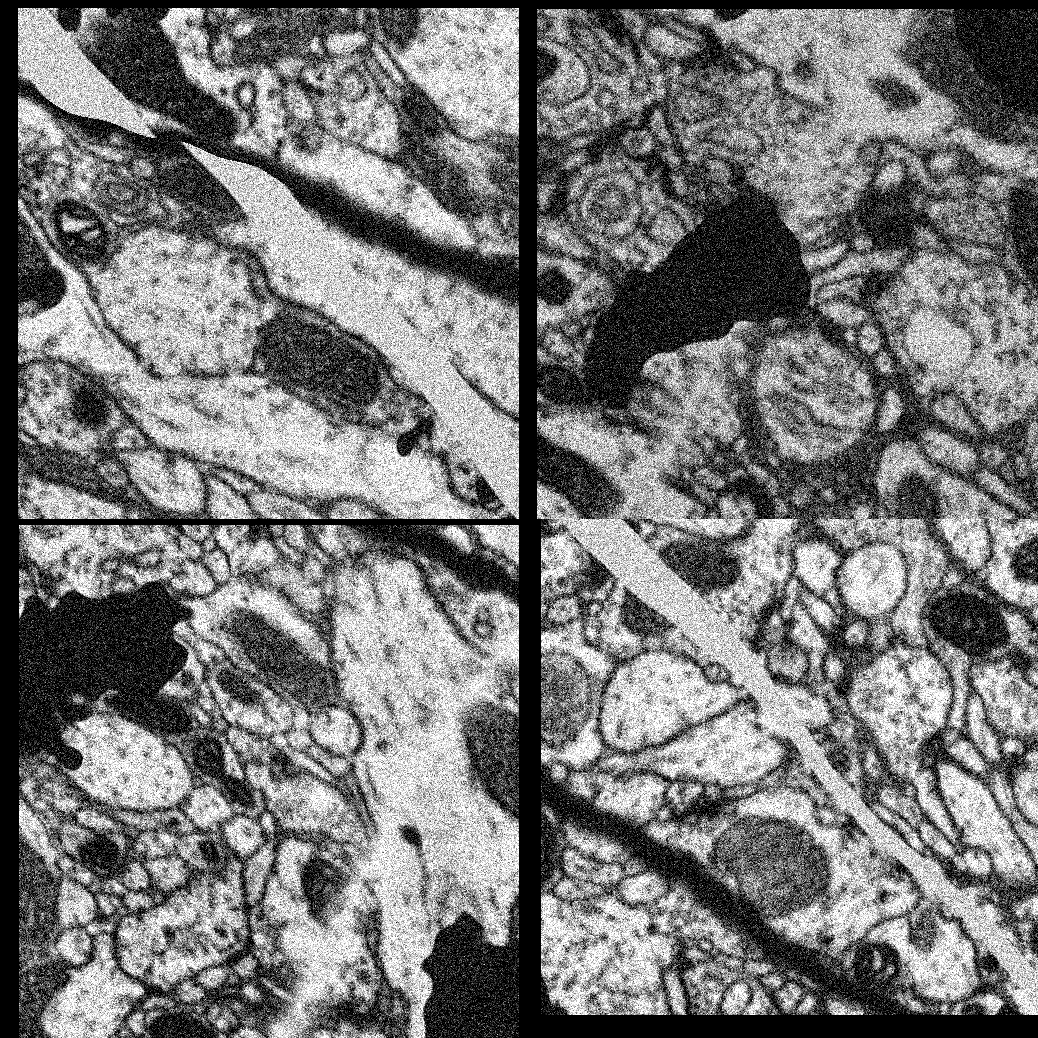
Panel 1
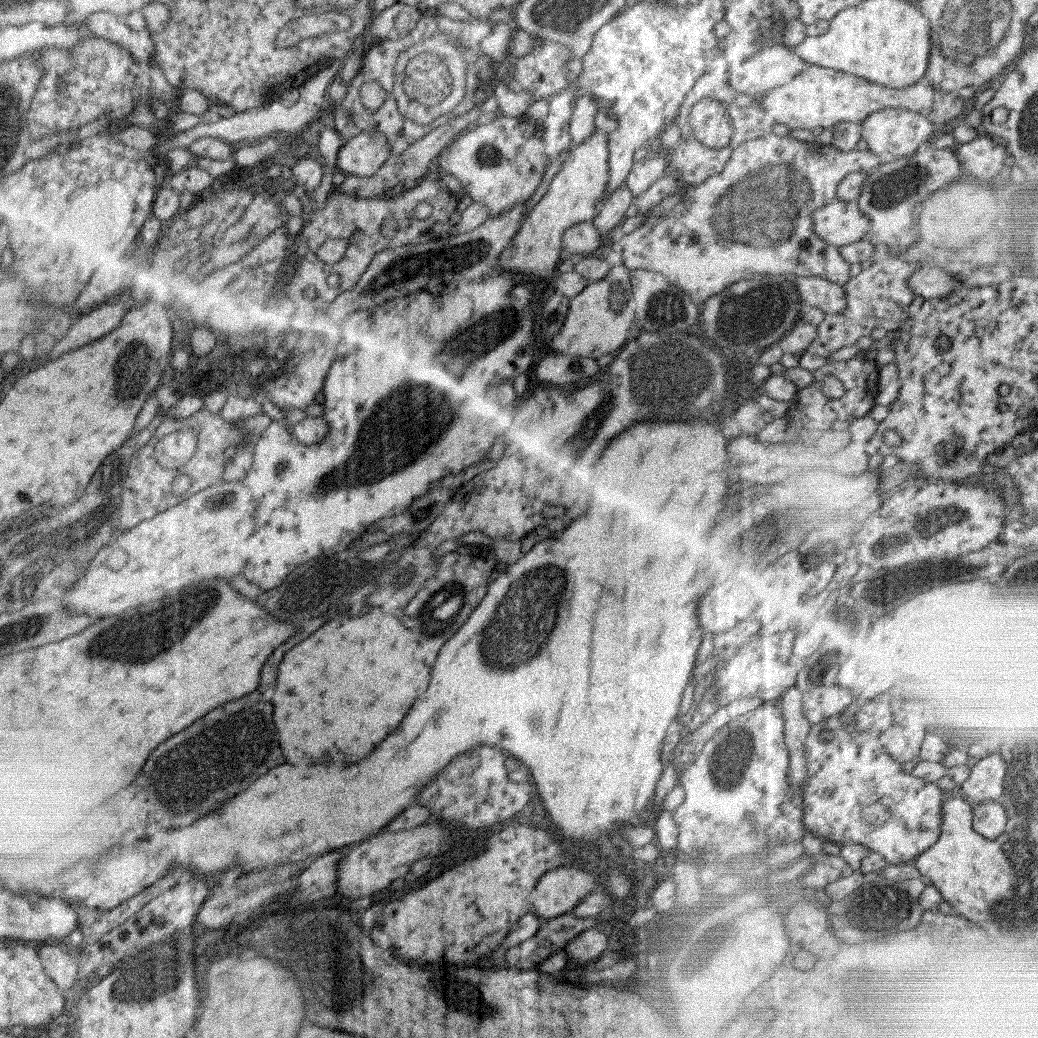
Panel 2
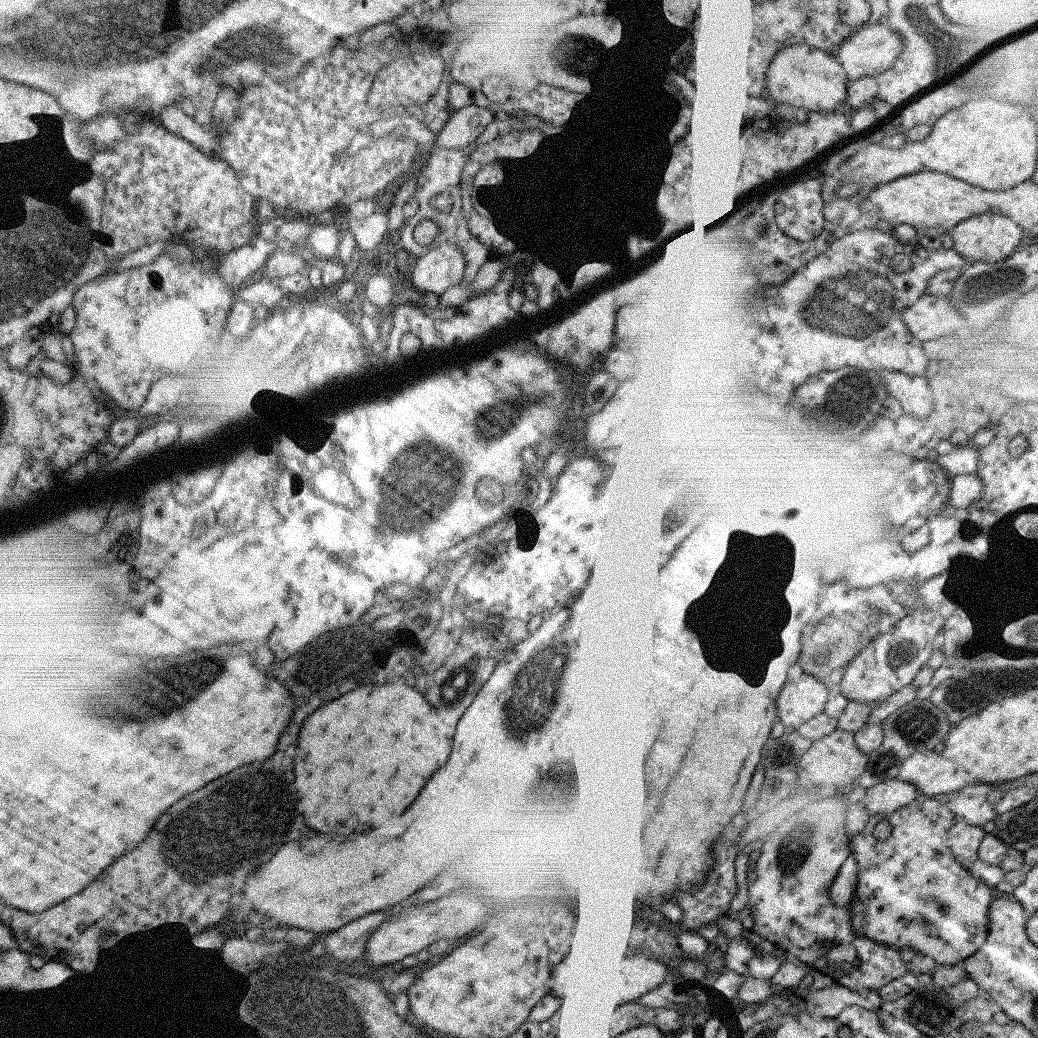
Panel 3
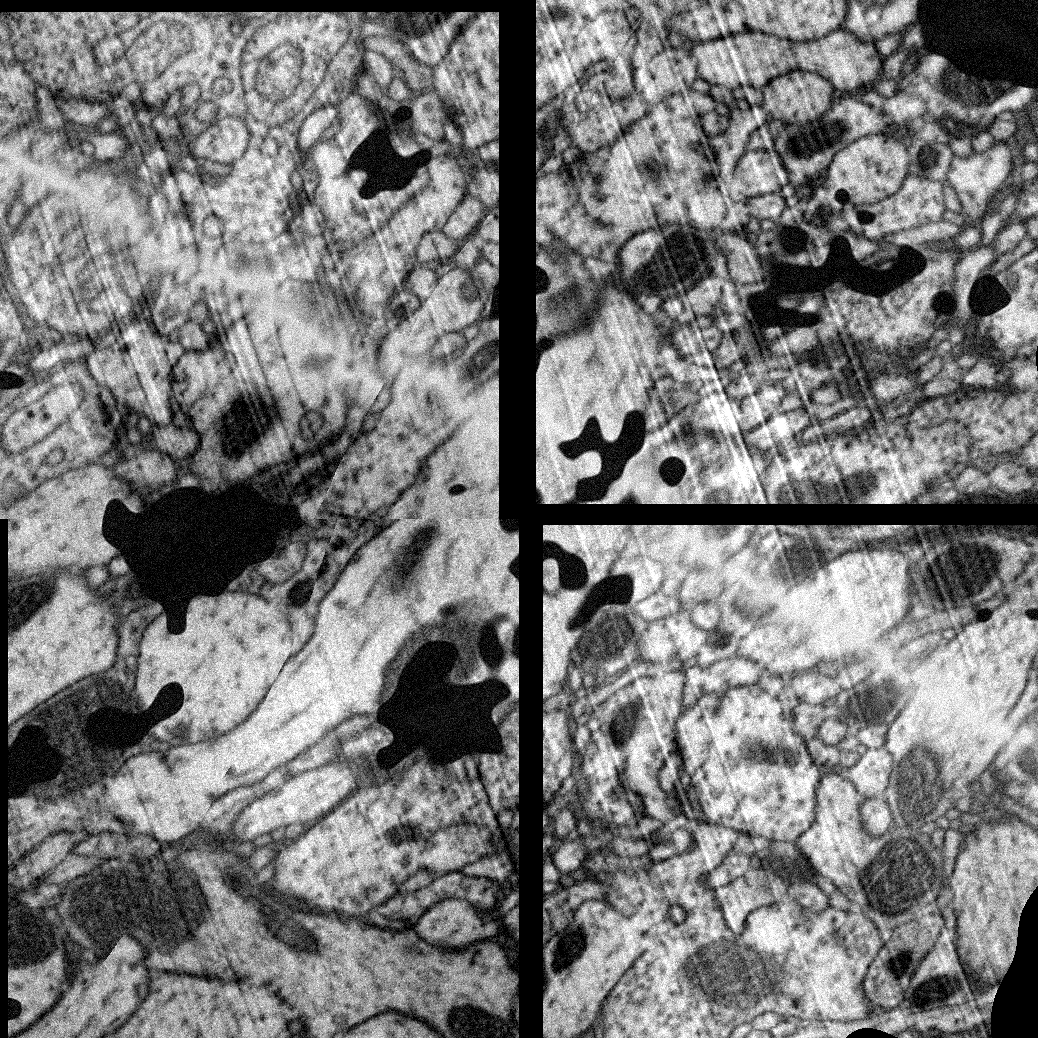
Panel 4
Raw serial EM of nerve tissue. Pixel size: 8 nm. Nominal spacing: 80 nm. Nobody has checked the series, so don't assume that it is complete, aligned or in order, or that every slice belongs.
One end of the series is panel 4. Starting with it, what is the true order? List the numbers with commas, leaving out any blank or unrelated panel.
4, 3, 2, 1

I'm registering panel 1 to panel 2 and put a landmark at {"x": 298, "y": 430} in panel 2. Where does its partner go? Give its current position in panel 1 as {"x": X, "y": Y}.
{"x": 227, "y": 55}

